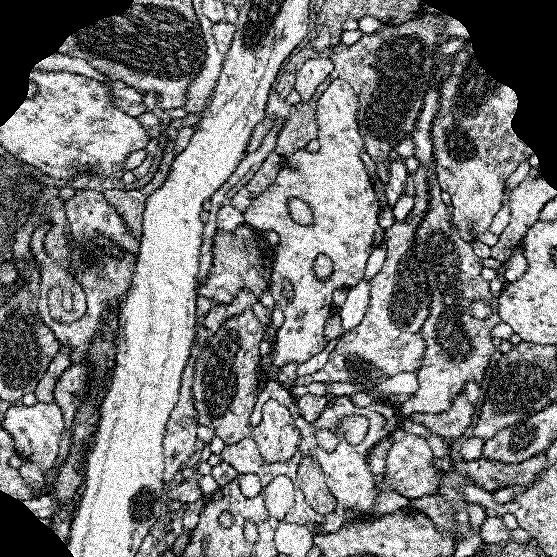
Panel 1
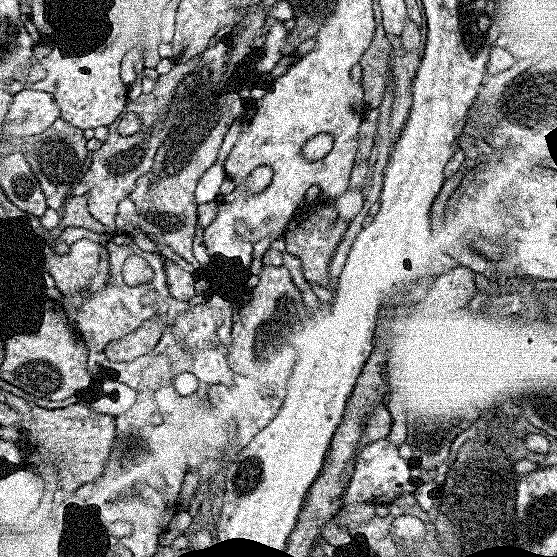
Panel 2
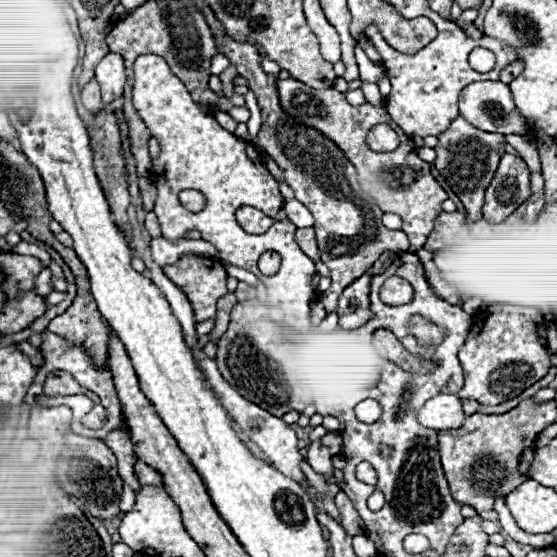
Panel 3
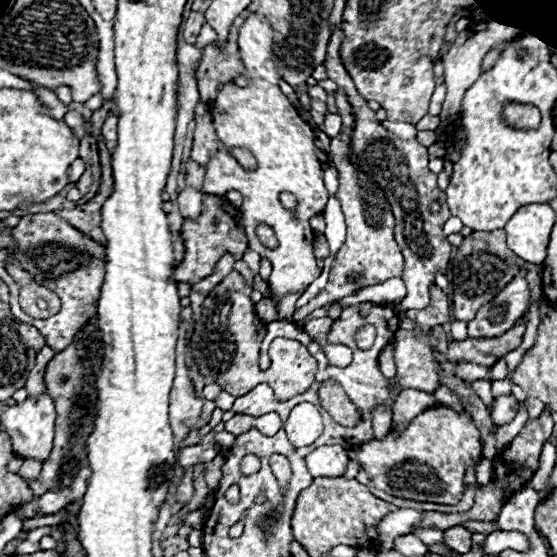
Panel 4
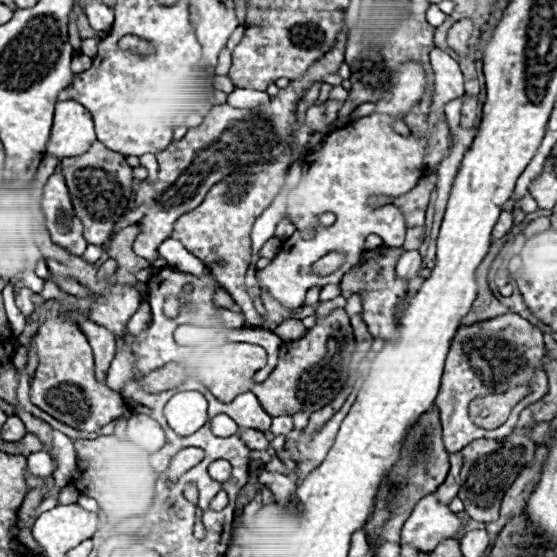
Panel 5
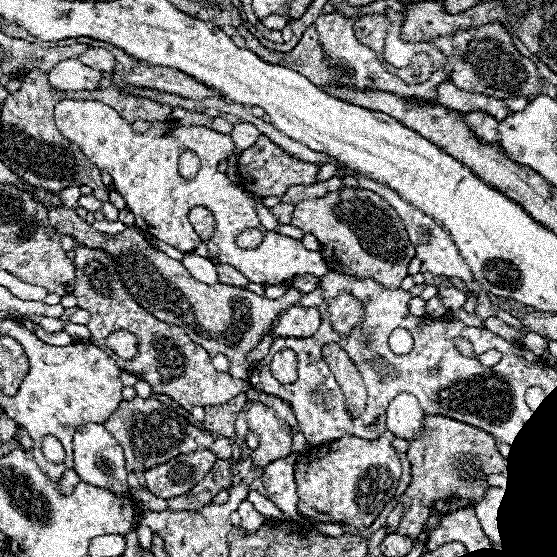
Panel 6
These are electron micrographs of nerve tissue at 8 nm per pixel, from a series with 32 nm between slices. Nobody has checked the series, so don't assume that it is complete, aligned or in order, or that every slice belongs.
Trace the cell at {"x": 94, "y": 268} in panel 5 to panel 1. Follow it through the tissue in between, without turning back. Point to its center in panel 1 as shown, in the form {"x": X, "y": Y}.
{"x": 493, "y": 476}

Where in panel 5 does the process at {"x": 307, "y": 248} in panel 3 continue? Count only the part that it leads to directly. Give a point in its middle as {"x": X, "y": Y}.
{"x": 271, "y": 247}

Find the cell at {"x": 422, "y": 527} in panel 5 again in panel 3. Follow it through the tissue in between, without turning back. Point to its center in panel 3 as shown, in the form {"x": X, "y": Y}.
{"x": 155, "y": 529}

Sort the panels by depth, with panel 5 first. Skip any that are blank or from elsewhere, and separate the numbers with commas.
5, 4, 1, 2, 6, 3

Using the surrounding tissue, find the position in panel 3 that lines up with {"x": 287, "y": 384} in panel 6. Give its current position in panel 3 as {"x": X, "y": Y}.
{"x": 414, "y": 294}

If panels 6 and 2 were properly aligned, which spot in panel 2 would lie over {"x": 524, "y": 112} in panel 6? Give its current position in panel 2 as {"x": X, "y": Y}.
{"x": 400, "y": 456}

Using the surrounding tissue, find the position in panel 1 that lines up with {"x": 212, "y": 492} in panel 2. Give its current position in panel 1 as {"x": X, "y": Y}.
{"x": 158, "y": 538}

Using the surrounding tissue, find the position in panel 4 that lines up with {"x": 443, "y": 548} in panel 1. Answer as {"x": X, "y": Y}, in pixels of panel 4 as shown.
{"x": 472, "y": 442}

